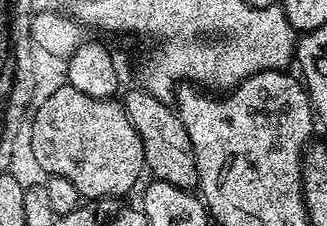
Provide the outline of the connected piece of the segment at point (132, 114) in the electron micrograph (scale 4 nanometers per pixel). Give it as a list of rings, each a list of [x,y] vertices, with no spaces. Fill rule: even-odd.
[[[136,86],[133,92],[126,92],[123,93],[122,103],[134,130],[138,130],[138,138],[142,138],[145,169],[153,172],[151,175],[155,179],[170,182],[170,186],[195,189],[198,185],[196,155],[190,134],[186,134],[186,126],[180,121],[180,113],[169,101],[154,98],[154,94],[145,92],[143,87]]]

